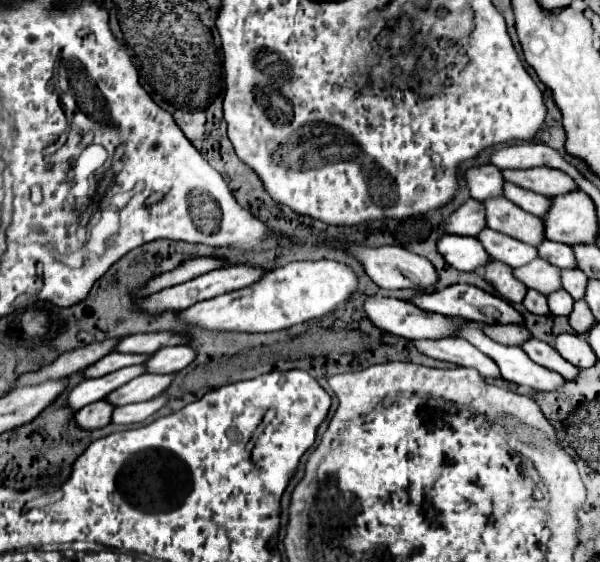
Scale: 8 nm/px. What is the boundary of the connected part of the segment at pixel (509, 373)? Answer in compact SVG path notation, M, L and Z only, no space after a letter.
M470 323L460 337L494 359L506 381L514 381L516 385L530 387L534 391L560 391L566 383L558 373L536 365L520 347L508 347L492 341L476 323Z

